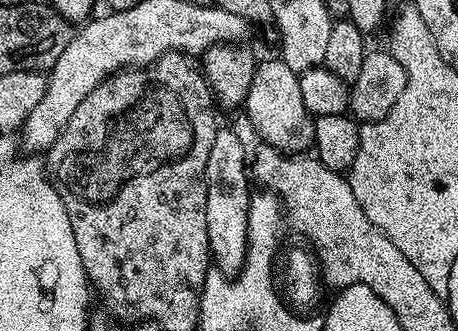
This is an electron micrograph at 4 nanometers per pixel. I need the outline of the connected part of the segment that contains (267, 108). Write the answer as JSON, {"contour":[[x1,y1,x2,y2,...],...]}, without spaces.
{"contour":[[261,59,257,63,254,82,250,82,250,94,246,94,242,108,250,118,254,130,258,130,260,137,279,152,304,154,313,147,316,126,313,117,309,116,306,110,306,102,302,102,299,75,290,70,284,60]]}

